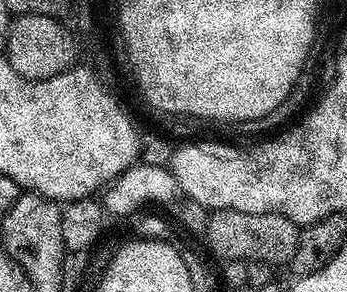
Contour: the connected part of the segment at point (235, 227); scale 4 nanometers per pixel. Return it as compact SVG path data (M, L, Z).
M213 211L208 216L208 224L204 230L203 242L208 242L208 247L220 258L220 261L231 259L244 260L245 263L252 261L266 261L274 269L291 264L294 257L294 249L298 249L298 237L300 236L298 225L290 221L285 215L270 213L238 213L237 211Z

